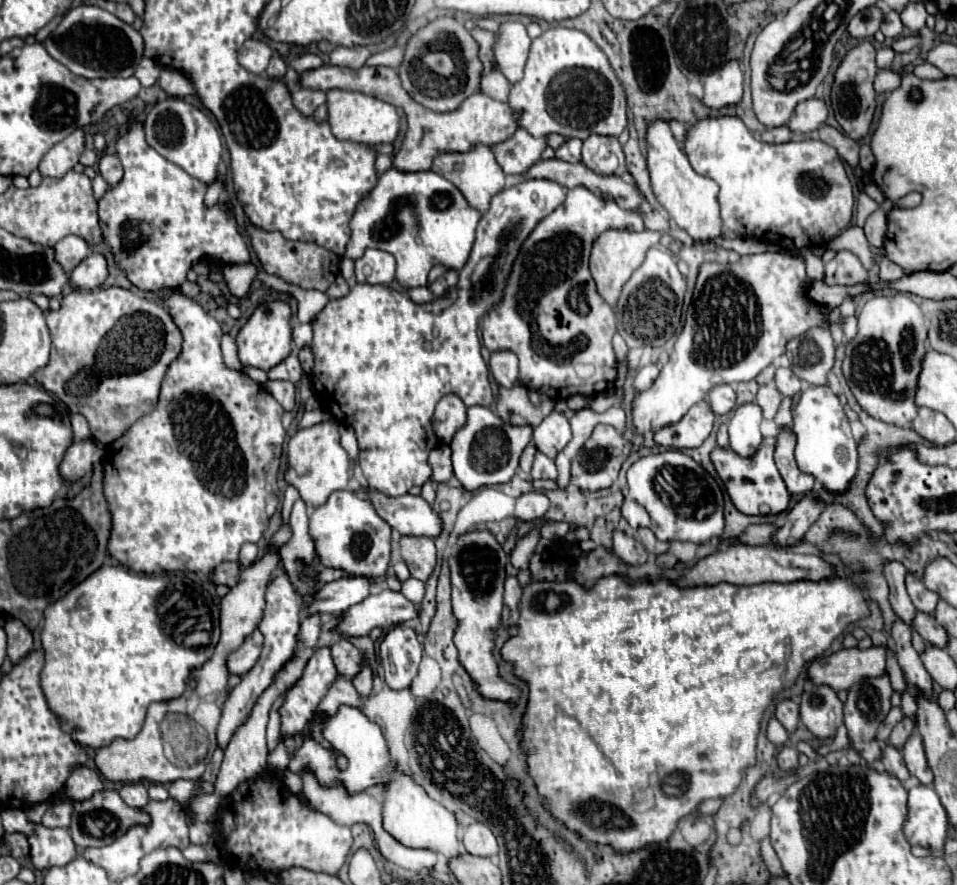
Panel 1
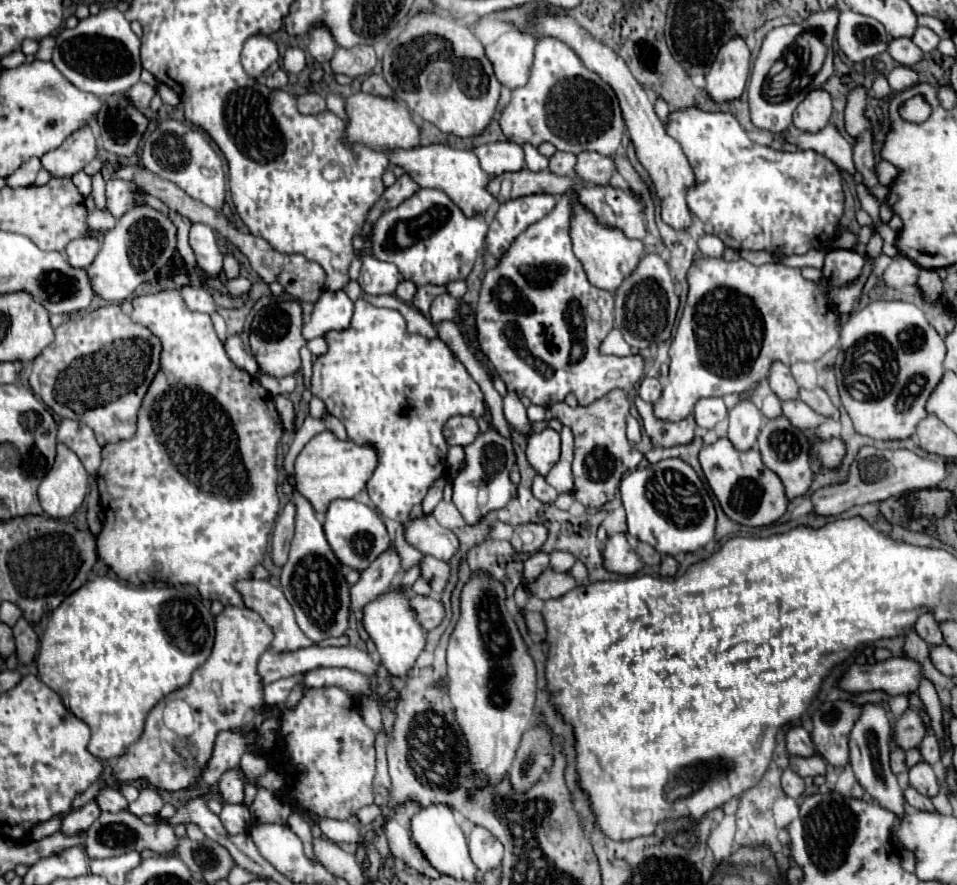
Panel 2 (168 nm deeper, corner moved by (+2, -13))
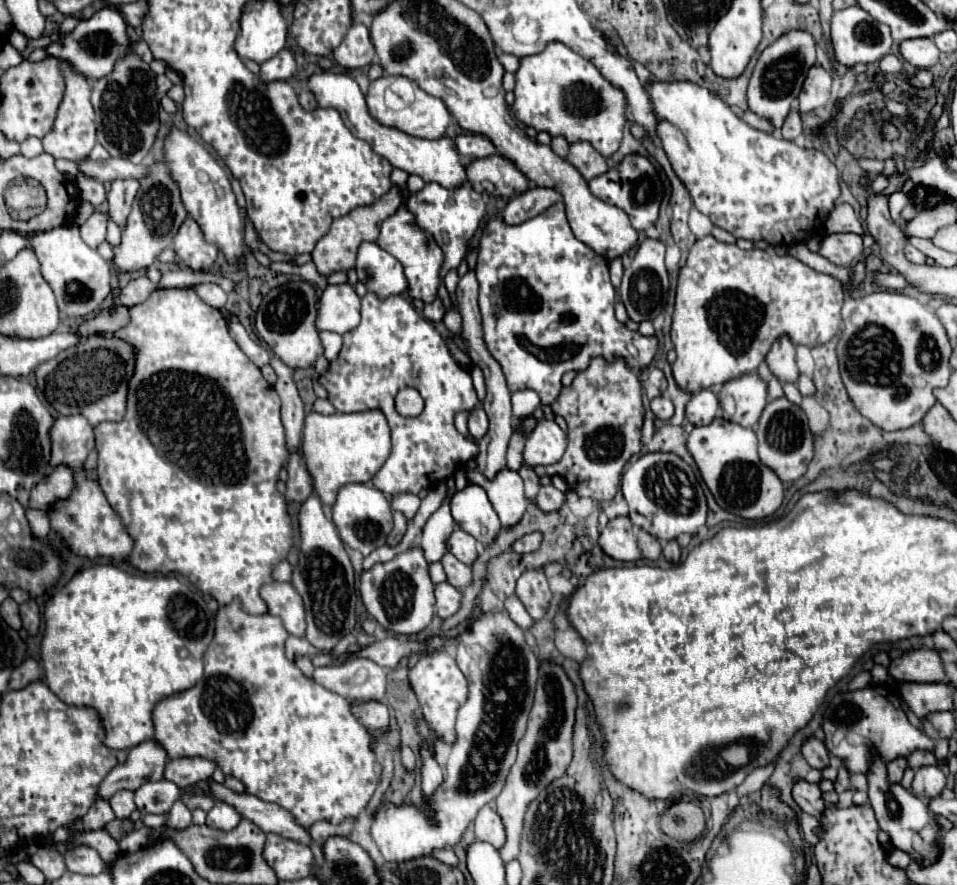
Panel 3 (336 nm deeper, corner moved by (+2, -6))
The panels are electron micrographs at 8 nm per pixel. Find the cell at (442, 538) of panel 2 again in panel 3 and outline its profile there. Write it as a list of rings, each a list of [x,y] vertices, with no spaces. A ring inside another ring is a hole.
[[[454,527],[450,537],[448,537],[448,547],[450,547],[450,553],[454,557],[458,557],[462,563],[470,565],[476,555],[478,555],[478,545],[476,545],[476,539],[472,535],[468,535],[462,527]]]

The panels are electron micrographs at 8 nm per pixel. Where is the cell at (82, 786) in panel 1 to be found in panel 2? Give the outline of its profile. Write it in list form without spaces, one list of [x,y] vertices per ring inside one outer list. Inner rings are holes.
[[[106,788],[102,790],[96,800],[100,802],[100,810],[108,810],[108,812],[120,812],[128,808],[128,800],[114,788]]]

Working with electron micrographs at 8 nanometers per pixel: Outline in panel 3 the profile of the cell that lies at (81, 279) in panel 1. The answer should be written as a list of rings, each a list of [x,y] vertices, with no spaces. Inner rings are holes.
[[[166,163],[150,165],[150,173],[140,181],[140,191],[134,199],[132,213],[128,215],[128,223],[122,229],[122,243],[112,247],[114,257],[110,261],[110,273],[118,277],[120,273],[134,273],[140,269],[148,269],[158,255],[172,245],[176,231],[184,223],[188,211],[180,201],[178,187],[166,167]]]

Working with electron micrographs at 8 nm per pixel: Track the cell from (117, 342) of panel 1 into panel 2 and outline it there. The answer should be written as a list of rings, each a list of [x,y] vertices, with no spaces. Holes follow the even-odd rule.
[[[110,304],[56,328],[54,342],[32,360],[30,386],[60,418],[88,424],[96,440],[108,444],[134,436],[140,402],[158,368],[160,340],[148,328],[134,324],[118,304]],[[140,352],[142,360],[136,364],[134,354]]]

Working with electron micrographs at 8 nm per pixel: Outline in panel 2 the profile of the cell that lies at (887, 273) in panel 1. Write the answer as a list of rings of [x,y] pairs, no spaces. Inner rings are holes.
[[[902,256],[902,258],[892,260],[892,264],[884,272],[884,280],[890,288],[906,288],[906,286],[916,284],[920,272],[922,272],[922,268],[918,264],[914,264],[910,258]]]

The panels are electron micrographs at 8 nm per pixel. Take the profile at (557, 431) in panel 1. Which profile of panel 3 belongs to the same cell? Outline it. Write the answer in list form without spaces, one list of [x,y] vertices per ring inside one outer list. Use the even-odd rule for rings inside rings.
[[[538,421],[528,435],[524,447],[524,461],[530,467],[554,465],[562,459],[566,451],[566,433],[556,425],[556,421]]]

